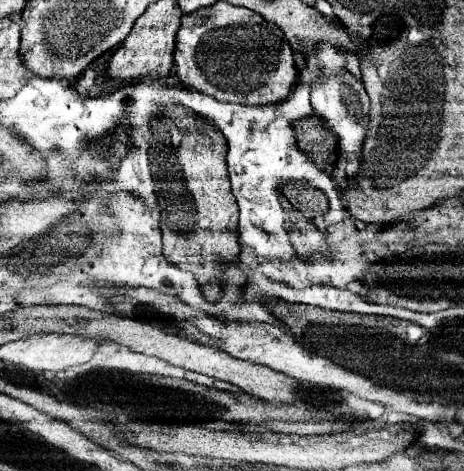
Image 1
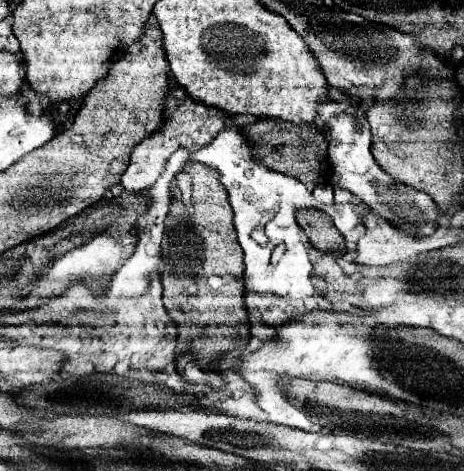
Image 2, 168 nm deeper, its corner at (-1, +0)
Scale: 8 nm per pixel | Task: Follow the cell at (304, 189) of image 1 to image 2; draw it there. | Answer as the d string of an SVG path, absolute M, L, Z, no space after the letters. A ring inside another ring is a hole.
M319 210L297 212L297 224L305 230L309 242L321 252L345 250L345 240L333 226L331 218Z

